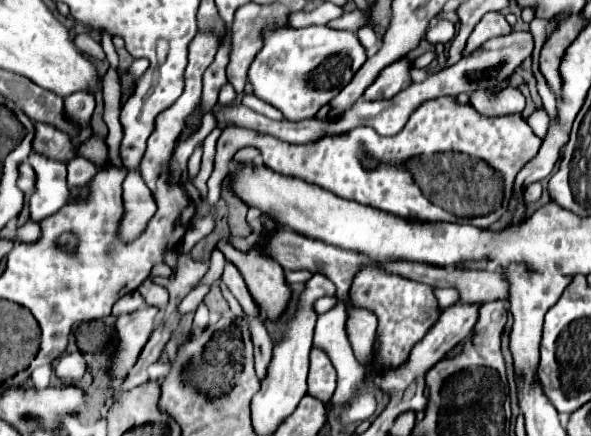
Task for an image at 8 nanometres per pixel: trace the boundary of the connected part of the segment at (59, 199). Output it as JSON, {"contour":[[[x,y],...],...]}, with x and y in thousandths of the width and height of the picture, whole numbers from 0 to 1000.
{"contour":[[[51,351],[47,374],[61,397],[61,438],[51,452],[51,507],[71,507],[112,470],[112,369]]]}

